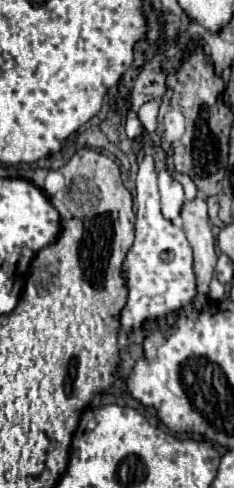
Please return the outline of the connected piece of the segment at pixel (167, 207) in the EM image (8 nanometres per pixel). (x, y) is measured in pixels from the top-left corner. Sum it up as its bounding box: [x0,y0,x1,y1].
[159,170,185,220]

